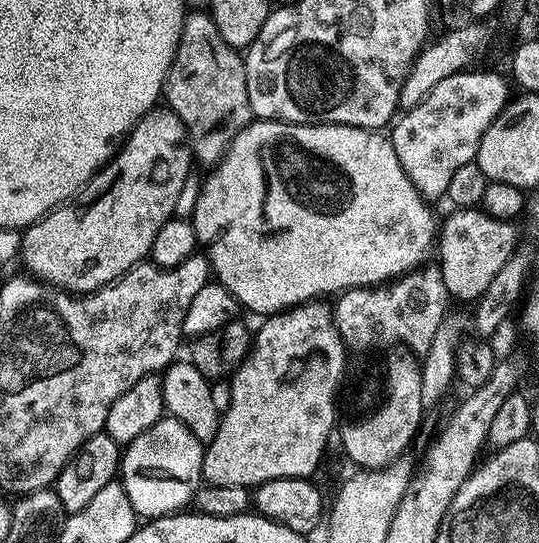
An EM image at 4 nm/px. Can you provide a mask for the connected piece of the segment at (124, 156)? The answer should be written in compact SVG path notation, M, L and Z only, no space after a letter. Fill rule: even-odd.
M155 108L149 110L145 116L136 124L136 128L126 137L125 142L118 150L117 154L78 191L76 197L61 205L56 209L45 214L38 222L33 222L31 226L25 227L22 234L22 249L20 251L20 262L23 262L29 273L33 275L37 281L59 290L65 290L75 296L85 296L94 293L102 286L106 286L109 282L114 282L121 274L126 274L133 266L137 266L139 262L149 259L150 249L152 248L152 240L156 240L156 232L160 232L160 228L164 228L164 224L175 217L178 201L182 198L182 189L186 186L186 181L190 178L190 165L195 165L194 150L190 147L190 133L186 131L186 125L180 120L180 116L176 116L176 112L169 108Z

